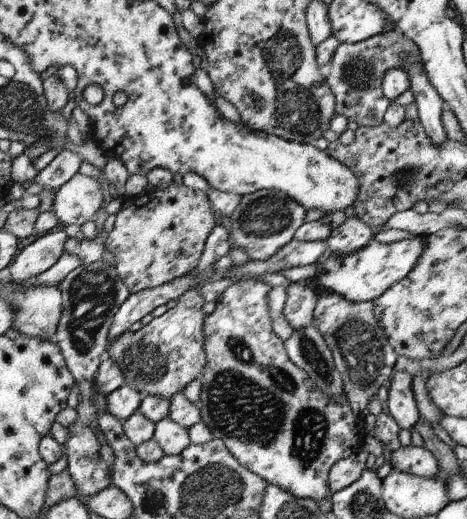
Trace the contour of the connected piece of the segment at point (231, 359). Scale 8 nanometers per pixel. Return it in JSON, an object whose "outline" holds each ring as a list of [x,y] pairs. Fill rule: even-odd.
{"outline":[[[250,277],[246,280],[237,281],[232,284],[215,300],[216,308],[214,312],[205,316],[203,322],[204,331],[204,352],[206,355],[206,366],[204,367],[203,374],[200,376],[201,389],[200,400],[198,405],[201,412],[201,420],[206,423],[206,426],[212,431],[214,438],[224,441],[228,450],[232,453],[232,456],[236,457],[241,465],[251,469],[258,476],[261,476],[270,485],[278,485],[286,492],[291,492],[296,498],[312,499],[316,502],[320,502],[328,497],[330,492],[330,472],[334,468],[335,464],[340,459],[347,459],[352,456],[356,450],[360,450],[362,440],[358,436],[358,426],[356,426],[356,418],[358,415],[353,413],[348,402],[346,405],[339,405],[332,402],[328,396],[326,396],[317,386],[312,382],[312,379],[301,369],[299,365],[295,363],[286,354],[284,343],[276,333],[273,331],[269,294],[273,286],[266,284],[261,279]]]}

